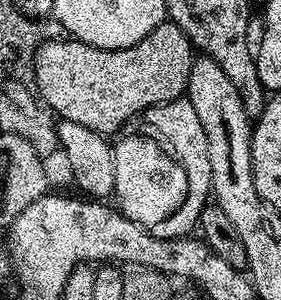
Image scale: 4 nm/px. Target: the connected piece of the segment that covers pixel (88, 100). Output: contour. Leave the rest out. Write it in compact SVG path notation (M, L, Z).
M170 21L159 23L138 45L126 49L98 49L71 37L49 39L36 49L34 87L60 119L78 121L86 129L112 137L128 125L123 123L132 118L133 122L149 107L181 98L188 89L193 58L194 48L186 33Z

